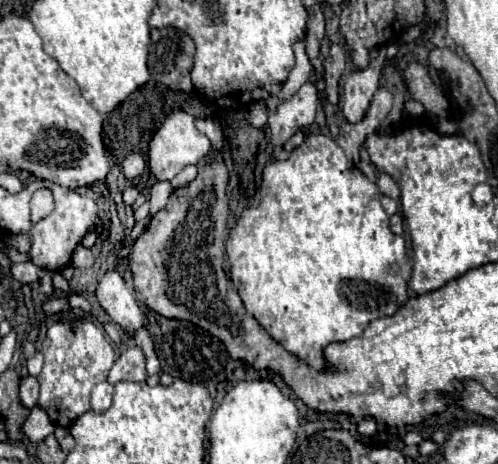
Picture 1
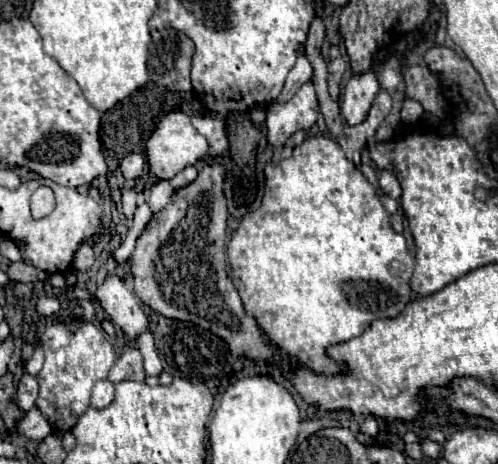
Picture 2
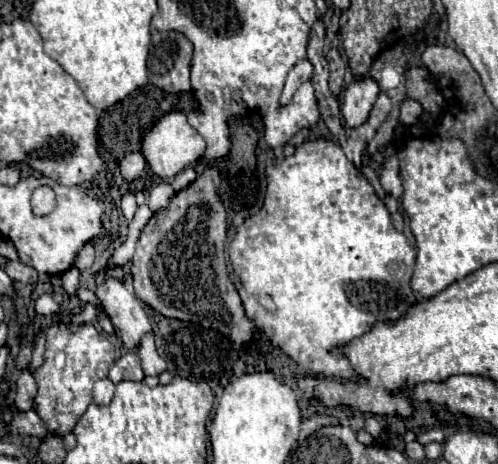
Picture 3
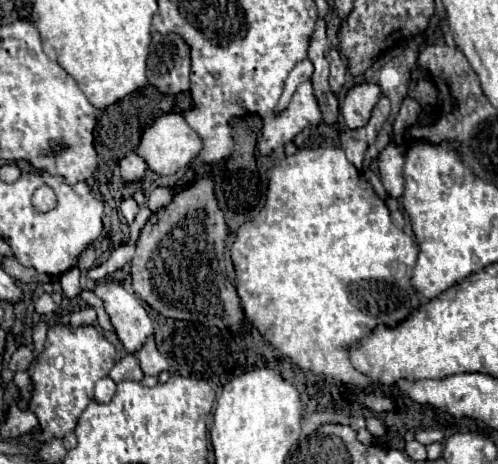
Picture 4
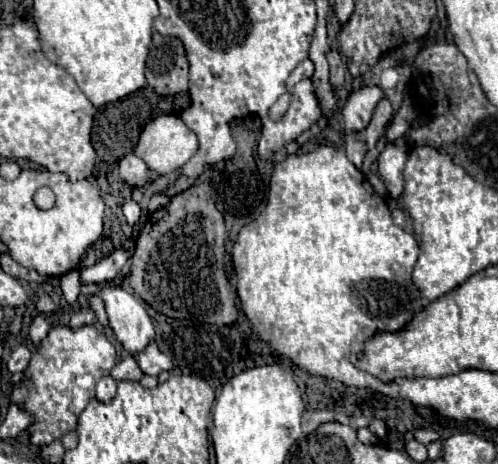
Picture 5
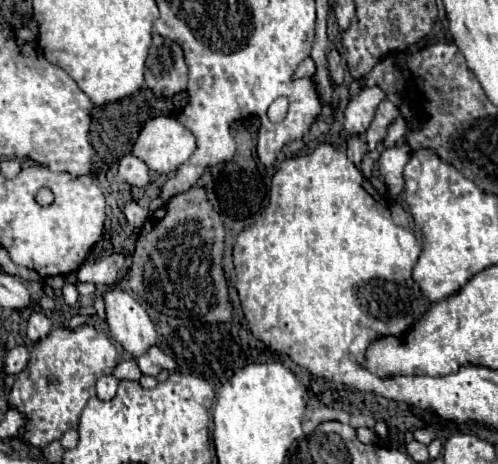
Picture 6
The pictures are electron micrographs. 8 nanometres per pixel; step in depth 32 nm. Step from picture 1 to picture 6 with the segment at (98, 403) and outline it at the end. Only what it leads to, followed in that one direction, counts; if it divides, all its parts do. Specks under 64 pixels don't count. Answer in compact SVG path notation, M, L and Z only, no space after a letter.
M102 376L96 382L96 396L100 400L112 400L116 396L116 388L118 388L118 380L114 376Z

